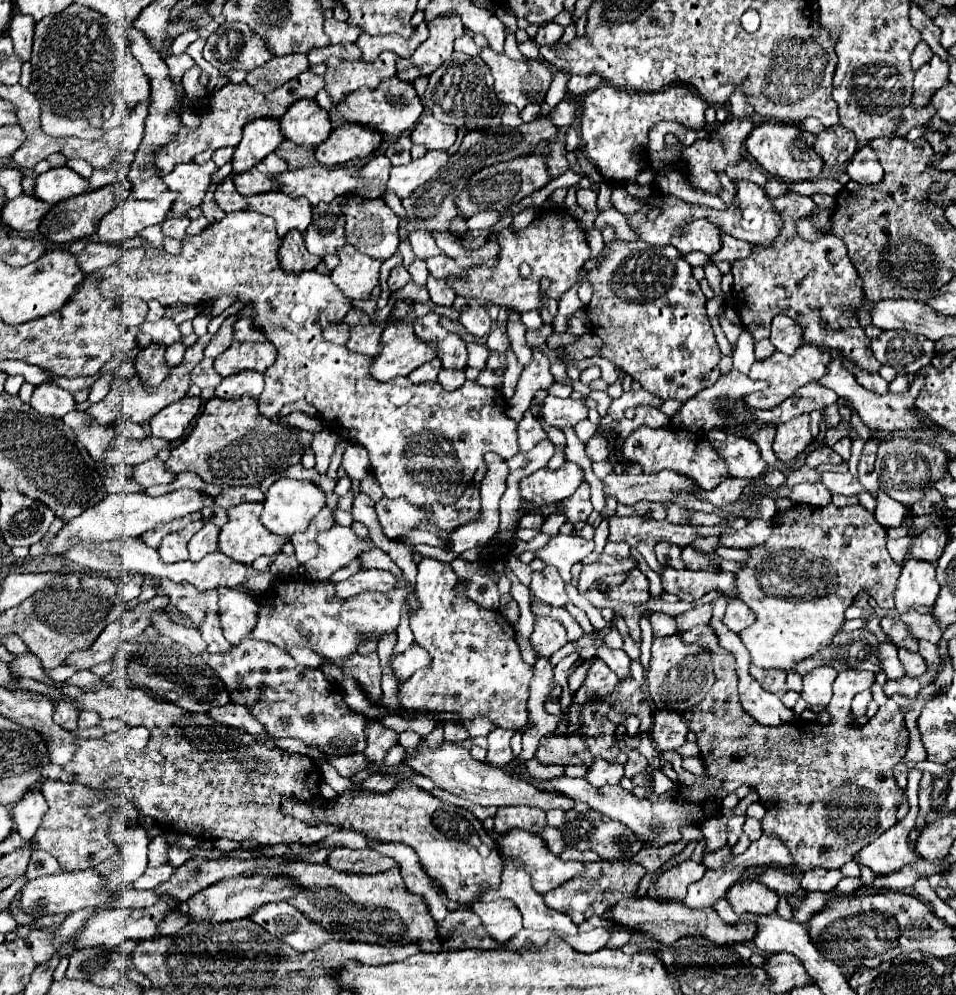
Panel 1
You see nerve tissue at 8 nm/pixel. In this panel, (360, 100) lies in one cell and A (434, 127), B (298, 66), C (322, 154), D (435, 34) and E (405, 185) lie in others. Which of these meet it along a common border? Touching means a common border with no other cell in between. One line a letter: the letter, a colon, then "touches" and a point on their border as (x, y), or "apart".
A: touches (417, 121)
B: apart
C: touches (366, 126)
D: touches (403, 80)
E: apart

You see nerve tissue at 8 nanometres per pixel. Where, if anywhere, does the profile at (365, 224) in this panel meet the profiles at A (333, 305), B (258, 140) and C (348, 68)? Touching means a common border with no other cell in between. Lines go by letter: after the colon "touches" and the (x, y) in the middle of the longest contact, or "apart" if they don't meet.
A: apart
B: apart
C: apart

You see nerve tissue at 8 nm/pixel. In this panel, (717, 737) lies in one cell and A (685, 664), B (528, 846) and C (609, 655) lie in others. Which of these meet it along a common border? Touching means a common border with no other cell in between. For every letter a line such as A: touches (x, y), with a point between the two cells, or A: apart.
A: touches (712, 664)
B: apart
C: apart

